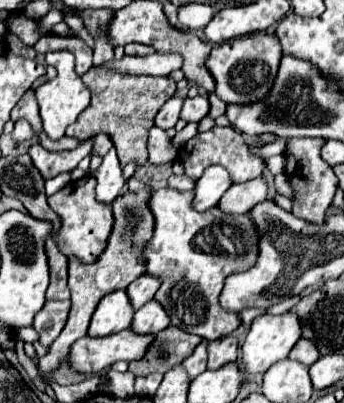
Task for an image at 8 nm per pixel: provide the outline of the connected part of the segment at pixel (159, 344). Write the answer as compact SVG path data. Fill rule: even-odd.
M168 326L166 330L156 334L156 340L150 346L152 350L148 348L148 354L142 360L130 362L130 372L134 376L148 376L152 372L166 374L170 368L186 360L200 342L202 342L200 336Z

